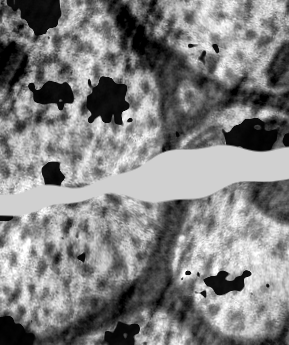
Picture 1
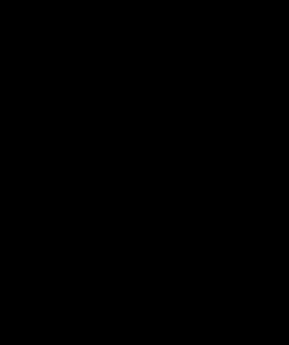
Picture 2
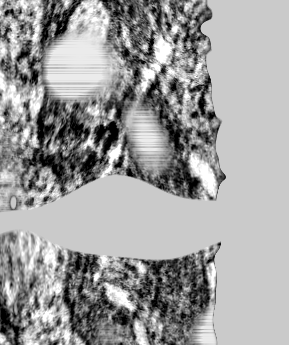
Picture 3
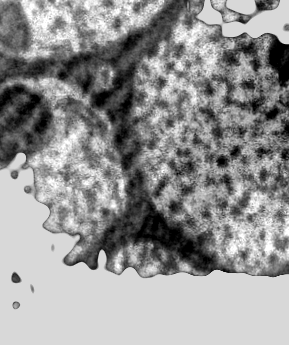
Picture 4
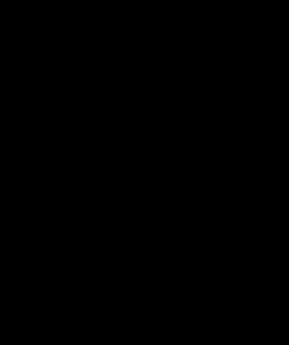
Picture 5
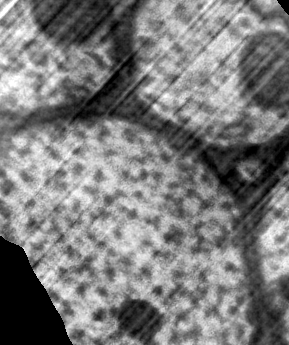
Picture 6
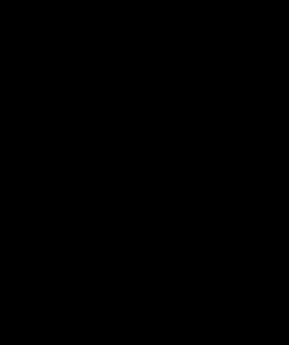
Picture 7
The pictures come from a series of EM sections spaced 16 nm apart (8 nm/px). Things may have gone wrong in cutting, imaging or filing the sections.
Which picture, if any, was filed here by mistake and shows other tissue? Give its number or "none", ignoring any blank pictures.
3

